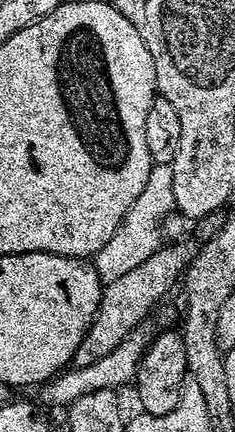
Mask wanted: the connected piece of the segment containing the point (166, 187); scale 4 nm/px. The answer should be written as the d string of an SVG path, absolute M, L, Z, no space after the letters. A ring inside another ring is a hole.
M155 164L147 176L147 184L143 184L143 192L139 192L139 197L135 199L135 204L127 208L127 216L115 228L115 236L99 248L99 252L94 254L91 259L91 265L101 277L102 283L111 280L119 280L119 276L131 272L135 264L143 264L150 256L155 256L159 239L157 233L161 230L161 225L165 222L165 217L174 213L175 207L175 176L170 164Z

